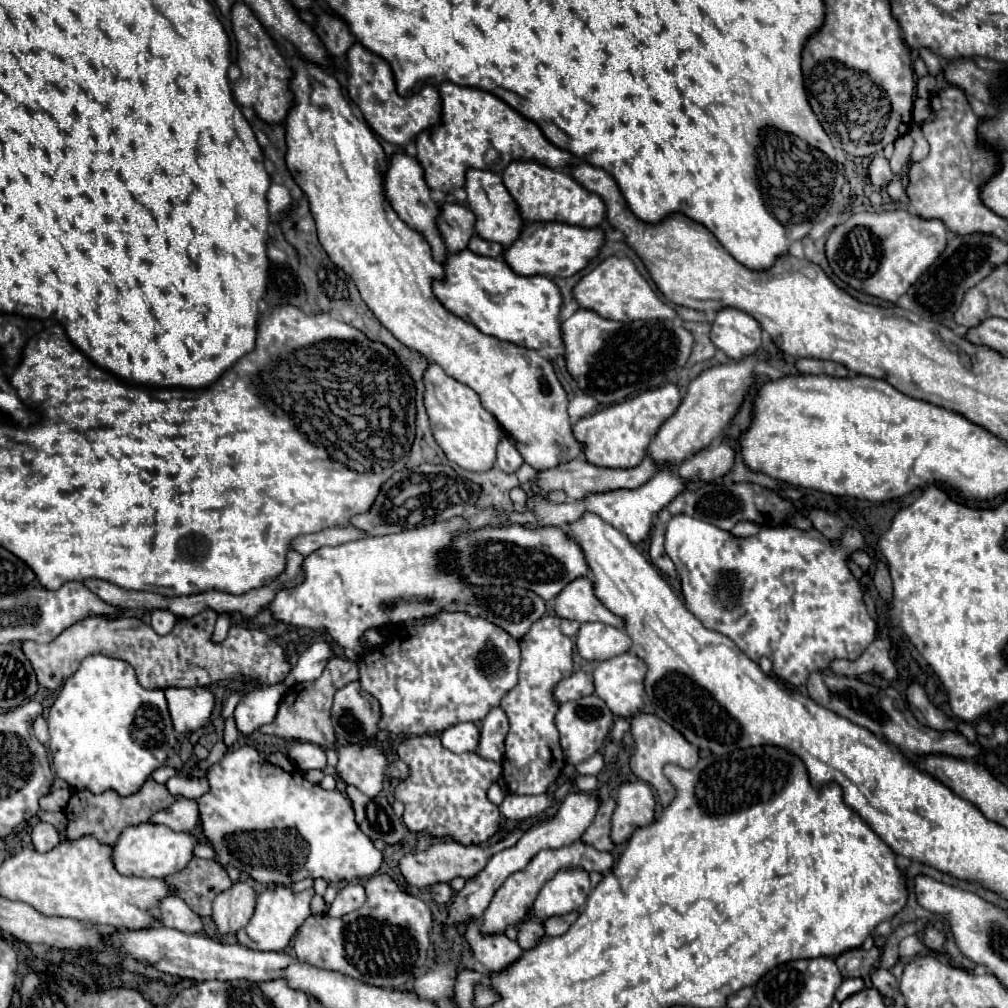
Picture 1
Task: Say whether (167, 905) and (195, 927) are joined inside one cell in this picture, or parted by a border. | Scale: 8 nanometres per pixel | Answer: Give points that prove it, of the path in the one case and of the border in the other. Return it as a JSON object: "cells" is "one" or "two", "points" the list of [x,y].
{"cells":"one","points":[[184,920]]}

